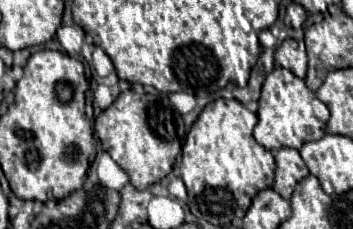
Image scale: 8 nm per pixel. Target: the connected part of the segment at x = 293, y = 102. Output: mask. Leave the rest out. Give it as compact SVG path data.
M277 66L271 74L267 74L263 82L257 116L259 116L259 122L253 134L255 140L267 150L281 150L281 148L301 148L305 142L321 140L321 136L325 136L329 110L315 96L315 92L311 92L305 86L301 78Z

